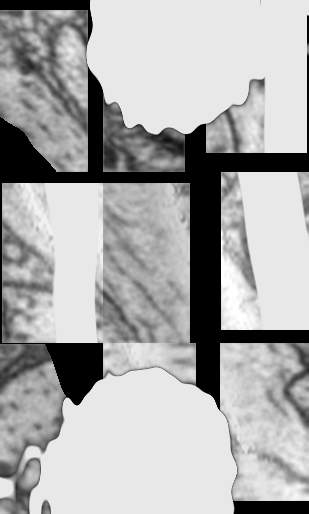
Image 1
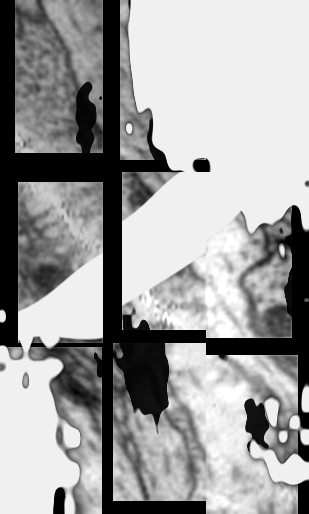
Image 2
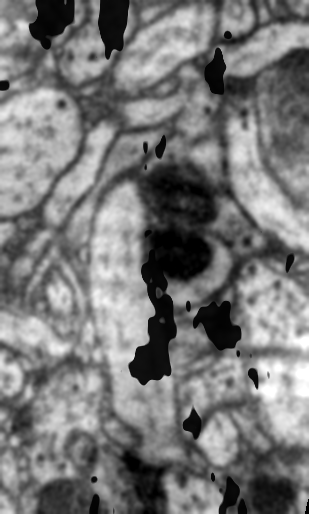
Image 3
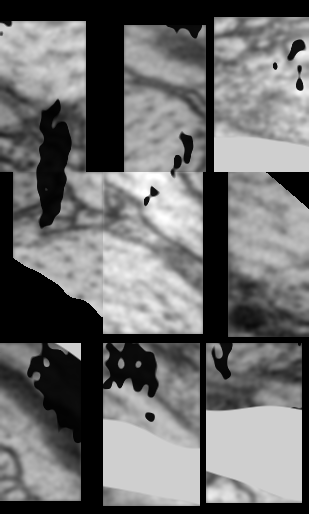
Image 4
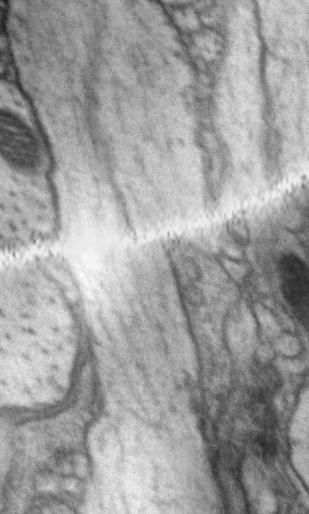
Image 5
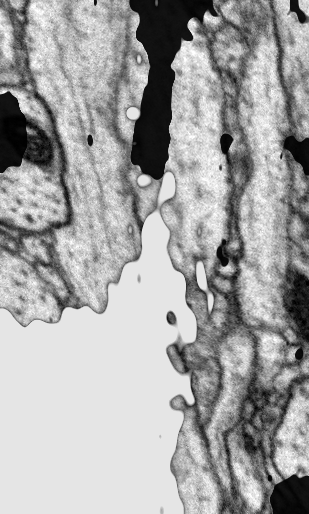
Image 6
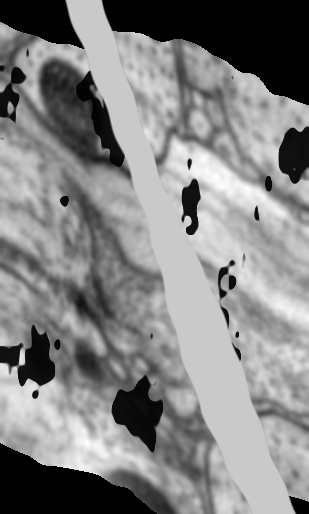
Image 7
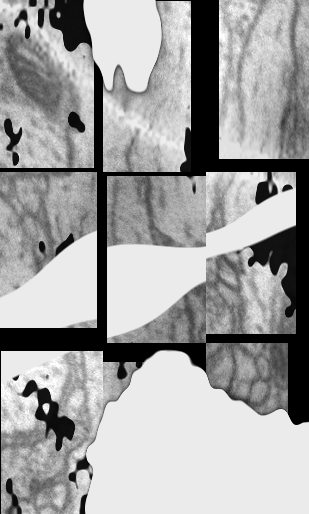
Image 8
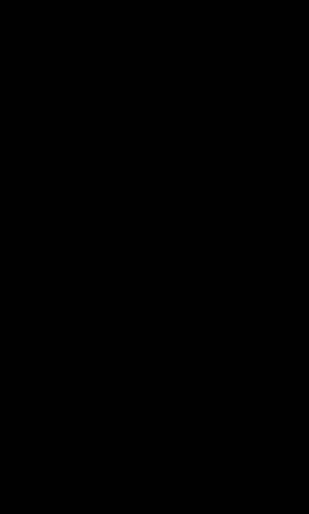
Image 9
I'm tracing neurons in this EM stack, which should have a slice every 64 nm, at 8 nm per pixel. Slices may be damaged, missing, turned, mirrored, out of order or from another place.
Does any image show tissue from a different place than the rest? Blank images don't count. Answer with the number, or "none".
3

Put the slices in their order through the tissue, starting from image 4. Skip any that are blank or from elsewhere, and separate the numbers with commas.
4, 7, 2, 1, 5, 8, 6

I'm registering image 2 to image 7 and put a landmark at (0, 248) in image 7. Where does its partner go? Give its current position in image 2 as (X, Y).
(189, 421)

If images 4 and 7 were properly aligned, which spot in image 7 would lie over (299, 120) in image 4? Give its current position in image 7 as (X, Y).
(278, 348)

